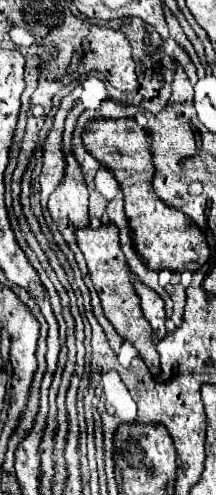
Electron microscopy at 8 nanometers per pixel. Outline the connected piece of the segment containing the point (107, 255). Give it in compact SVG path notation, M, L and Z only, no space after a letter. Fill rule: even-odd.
M103 224L99 228L83 226L83 228L75 230L75 238L77 238L77 244L79 244L85 260L87 260L91 282L93 282L99 298L101 298L105 318L113 324L113 328L117 330L117 334L123 340L131 342L139 350L139 356L147 364L149 372L153 376L157 376L159 374L159 358L157 358L157 352L155 352L153 330L147 324L147 320L143 318L143 312L141 312L141 306L139 306L139 298L137 298L135 290L133 290L133 276L129 272L125 256L121 254L117 226L113 226L113 224Z

